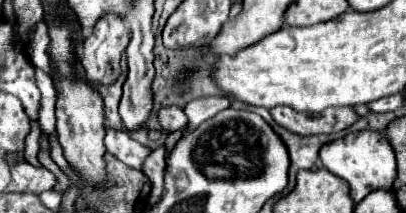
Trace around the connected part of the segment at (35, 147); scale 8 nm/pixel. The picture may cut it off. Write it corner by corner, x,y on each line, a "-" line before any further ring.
30,120
31,132
25,138
25,159
32,165
39,166
41,163
38,161
37,154
39,152
39,137
40,125
38,120

